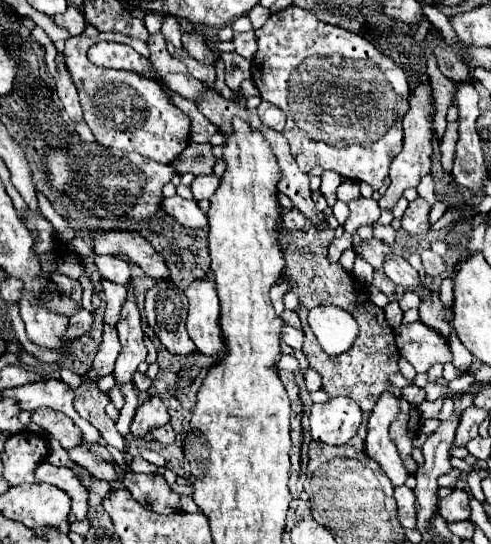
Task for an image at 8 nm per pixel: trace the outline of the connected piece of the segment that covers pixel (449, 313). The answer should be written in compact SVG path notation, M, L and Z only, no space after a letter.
M431 281L429 289L433 299L423 299L419 303L419 321L449 341L449 335L453 331L453 307L447 307L441 303L439 281L435 283Z

